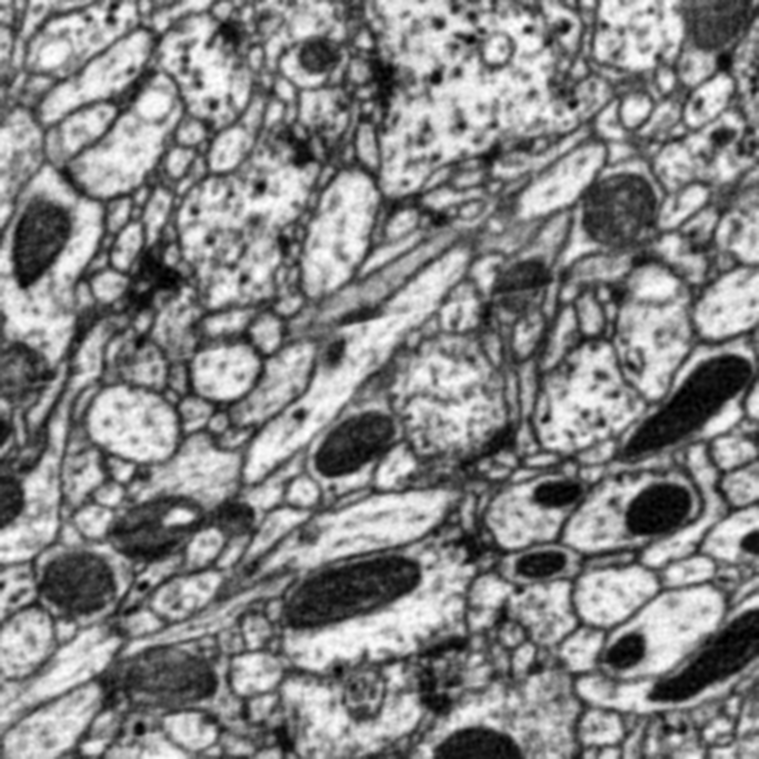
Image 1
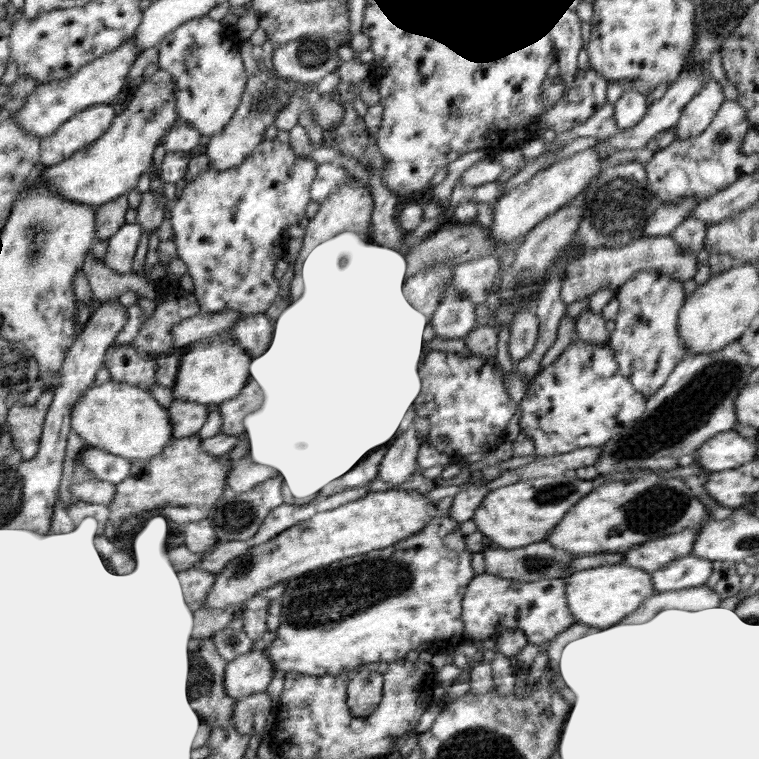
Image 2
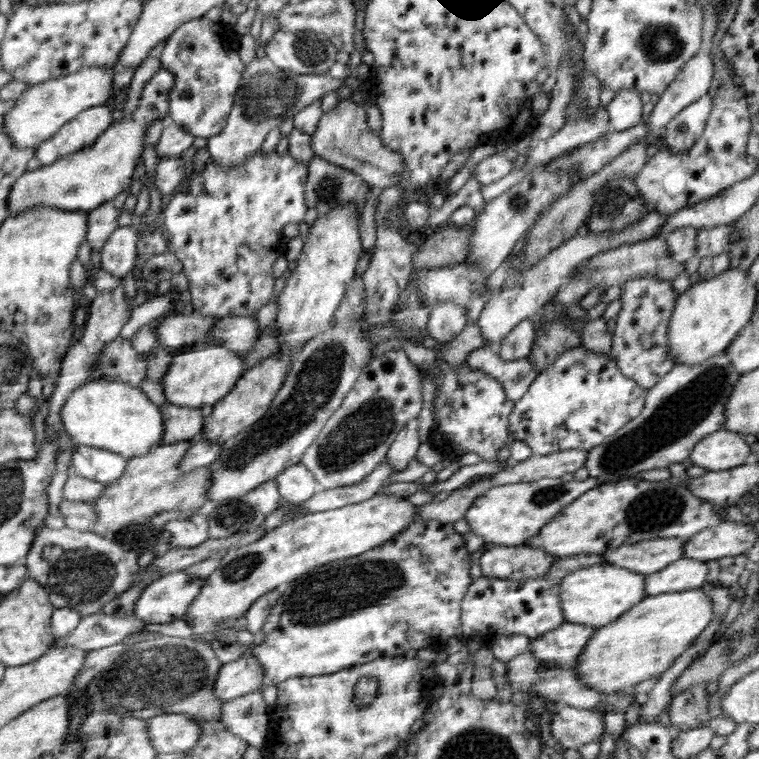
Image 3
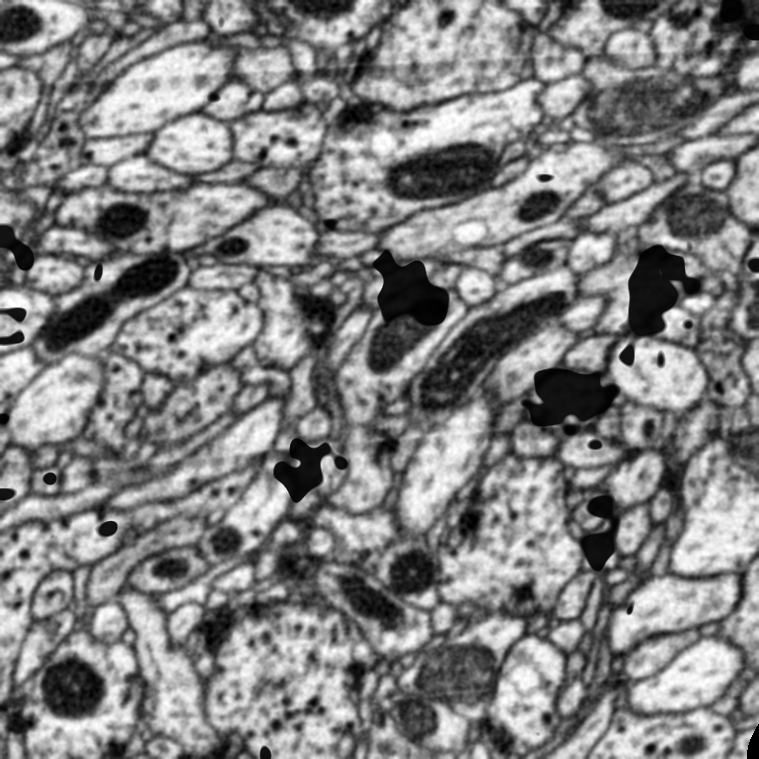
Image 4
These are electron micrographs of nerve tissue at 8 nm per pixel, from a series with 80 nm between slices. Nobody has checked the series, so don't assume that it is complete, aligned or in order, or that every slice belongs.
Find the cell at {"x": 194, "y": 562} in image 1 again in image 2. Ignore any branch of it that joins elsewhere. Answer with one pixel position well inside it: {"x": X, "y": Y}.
{"x": 201, "y": 536}

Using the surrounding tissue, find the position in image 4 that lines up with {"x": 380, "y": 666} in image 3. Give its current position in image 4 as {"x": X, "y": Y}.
{"x": 408, "y": 94}

